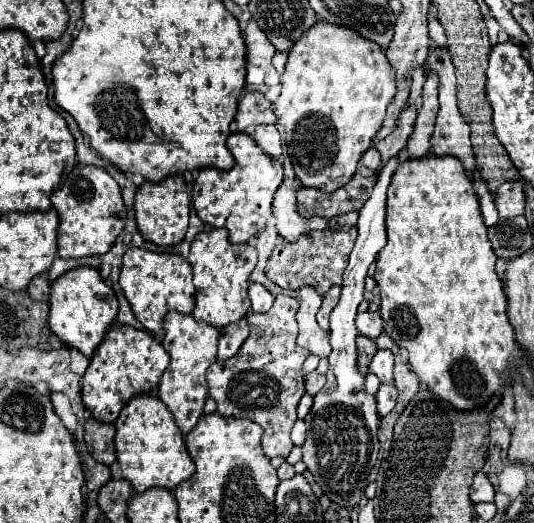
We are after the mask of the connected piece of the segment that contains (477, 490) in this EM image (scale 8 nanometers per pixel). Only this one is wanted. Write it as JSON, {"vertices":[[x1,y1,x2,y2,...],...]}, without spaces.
{"vertices":[[478,471,474,477,474,483,470,487,470,499,472,503,486,503,486,501,494,501,494,487,490,483,490,479]]}

